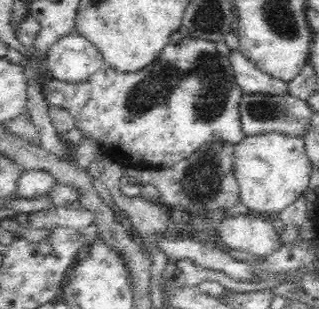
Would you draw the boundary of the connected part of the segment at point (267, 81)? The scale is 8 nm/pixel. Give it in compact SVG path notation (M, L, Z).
M231 51L229 60L236 75L236 82L243 93L261 93L281 98L292 95L289 81L262 72L241 52Z

